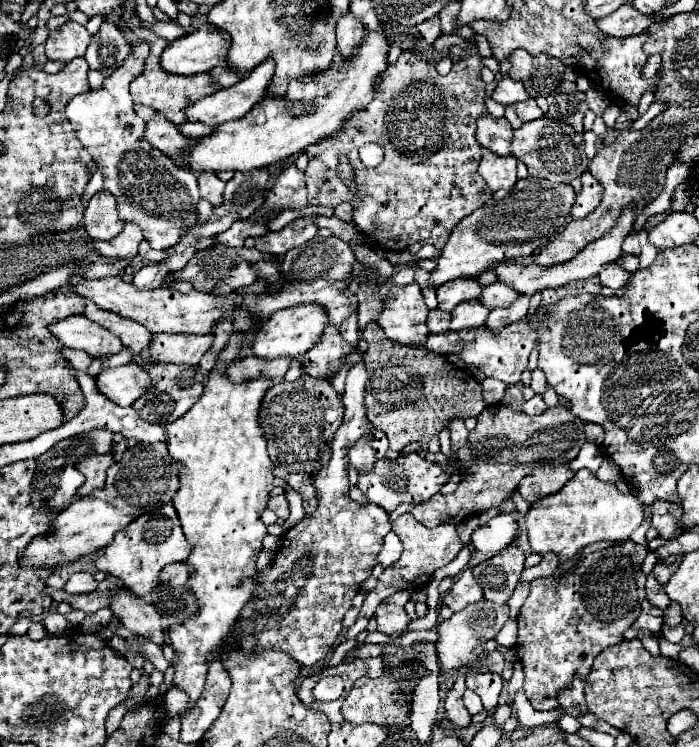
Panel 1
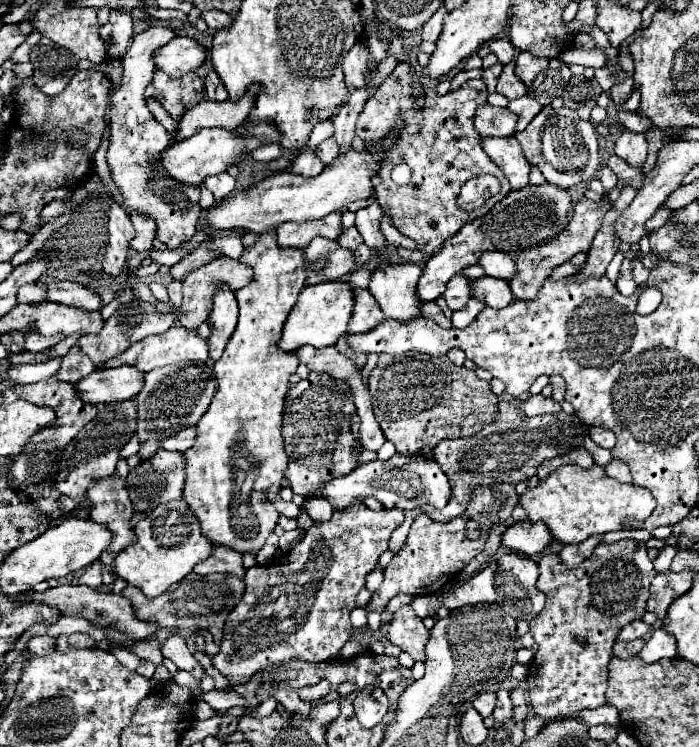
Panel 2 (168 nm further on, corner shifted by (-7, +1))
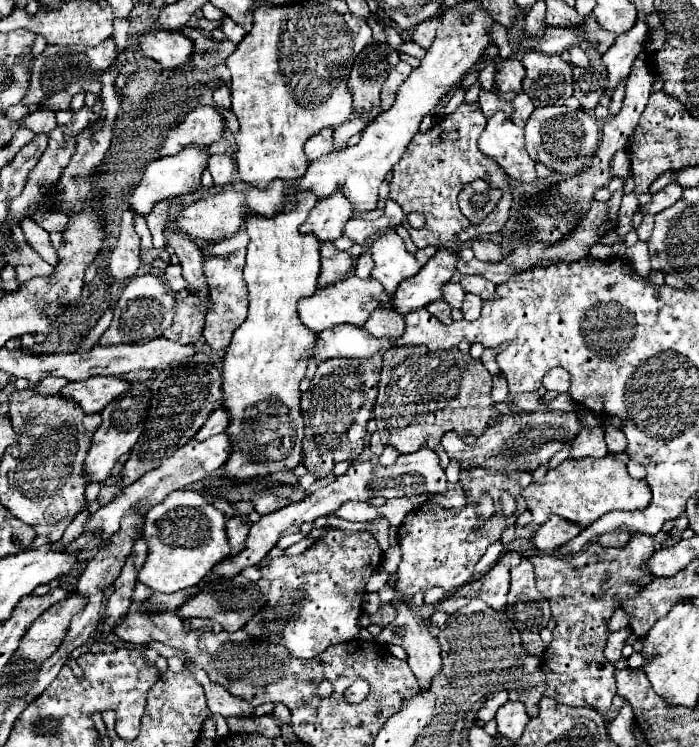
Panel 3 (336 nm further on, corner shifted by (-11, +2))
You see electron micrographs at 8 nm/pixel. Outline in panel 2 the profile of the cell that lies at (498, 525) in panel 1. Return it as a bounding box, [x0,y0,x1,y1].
[502,522,552,554]

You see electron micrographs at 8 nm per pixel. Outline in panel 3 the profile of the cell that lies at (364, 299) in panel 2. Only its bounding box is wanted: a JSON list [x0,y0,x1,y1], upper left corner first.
[364,307,406,339]

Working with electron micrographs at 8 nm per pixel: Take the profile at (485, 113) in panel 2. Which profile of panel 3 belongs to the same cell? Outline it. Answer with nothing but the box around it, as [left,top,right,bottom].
[478,89,512,117]

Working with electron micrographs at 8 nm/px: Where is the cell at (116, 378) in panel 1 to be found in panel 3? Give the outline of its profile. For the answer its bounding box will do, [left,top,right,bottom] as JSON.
[60,377,130,413]

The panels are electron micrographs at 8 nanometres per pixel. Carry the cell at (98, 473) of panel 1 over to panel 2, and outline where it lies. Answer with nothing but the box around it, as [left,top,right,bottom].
[86,474,136,572]

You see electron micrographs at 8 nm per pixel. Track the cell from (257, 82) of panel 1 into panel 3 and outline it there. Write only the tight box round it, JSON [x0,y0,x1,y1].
[160,105,224,157]

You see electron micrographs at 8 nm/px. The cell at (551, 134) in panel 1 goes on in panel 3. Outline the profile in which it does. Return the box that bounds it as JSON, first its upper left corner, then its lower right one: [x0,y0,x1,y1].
[526,107,600,175]

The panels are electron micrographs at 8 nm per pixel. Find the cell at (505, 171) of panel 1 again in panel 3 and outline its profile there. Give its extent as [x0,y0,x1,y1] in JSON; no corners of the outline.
[480,113,536,183]

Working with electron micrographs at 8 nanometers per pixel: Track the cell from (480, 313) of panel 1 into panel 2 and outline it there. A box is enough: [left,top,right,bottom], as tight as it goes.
[452,298,484,328]

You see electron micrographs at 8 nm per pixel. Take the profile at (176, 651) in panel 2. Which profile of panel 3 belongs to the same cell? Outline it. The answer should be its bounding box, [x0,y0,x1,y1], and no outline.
[188,665,254,717]

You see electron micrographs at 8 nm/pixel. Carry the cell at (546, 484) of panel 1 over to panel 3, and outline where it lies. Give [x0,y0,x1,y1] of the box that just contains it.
[570,425,608,459]

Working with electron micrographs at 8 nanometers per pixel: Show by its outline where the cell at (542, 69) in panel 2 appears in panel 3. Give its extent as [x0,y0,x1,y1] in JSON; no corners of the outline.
[522,51,572,107]

